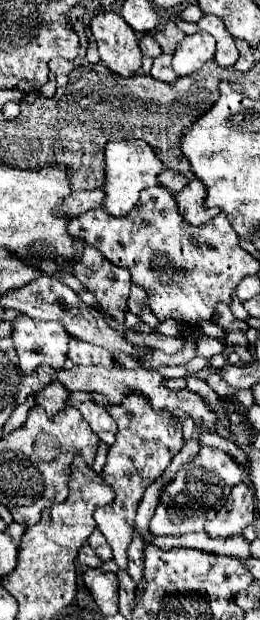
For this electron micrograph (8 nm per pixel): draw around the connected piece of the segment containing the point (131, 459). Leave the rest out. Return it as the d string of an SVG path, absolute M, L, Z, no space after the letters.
M140 394L126 396L120 404L110 404L108 414L118 424L116 442L108 450L108 460L104 464L104 478L114 488L116 498L112 504L98 508L94 512L96 528L104 534L108 544L114 550L114 562L120 570L126 570L128 566L128 546L134 532L134 516L136 506L142 500L144 490L152 484L154 478L158 478L166 466L170 464L172 456L180 452L184 446L182 440L182 426L170 418L168 412L156 412L146 398Z

